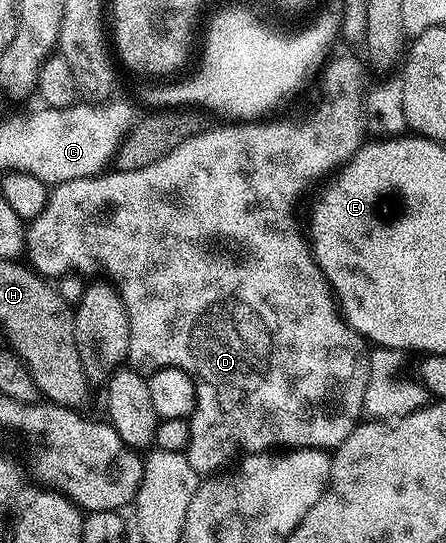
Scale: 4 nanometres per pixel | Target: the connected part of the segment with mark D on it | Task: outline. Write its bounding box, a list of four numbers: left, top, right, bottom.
[26,55,370,475]

